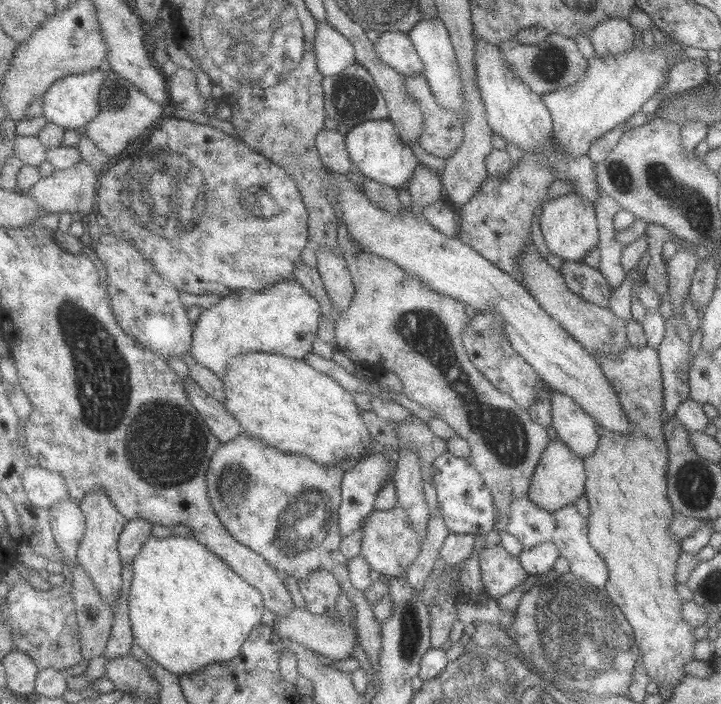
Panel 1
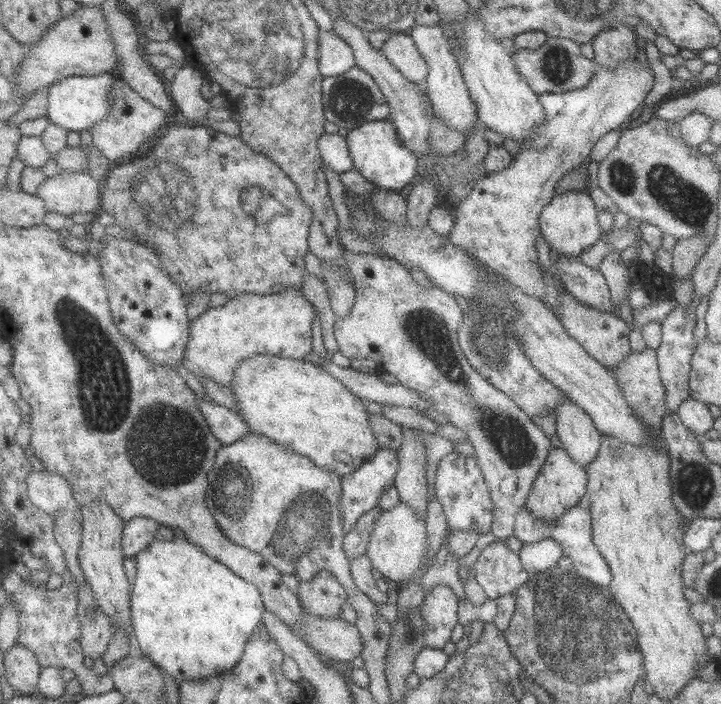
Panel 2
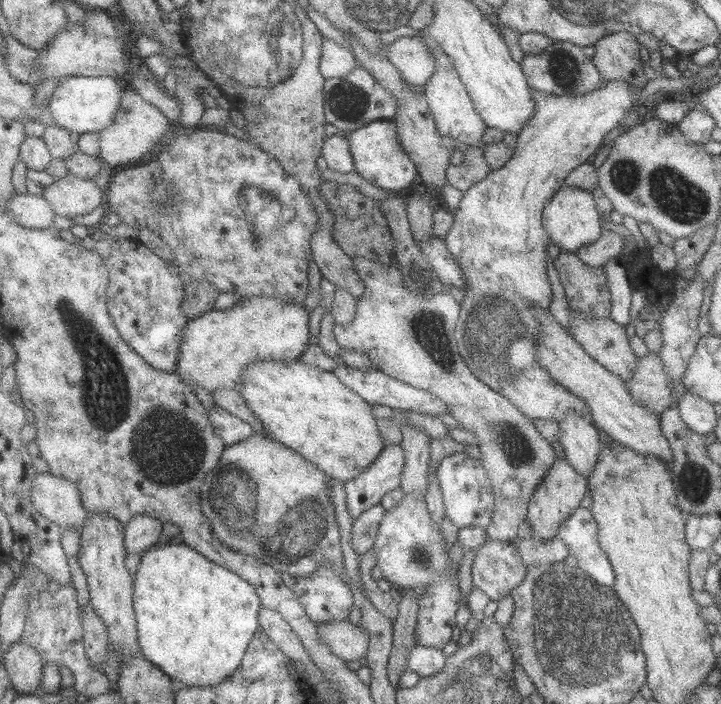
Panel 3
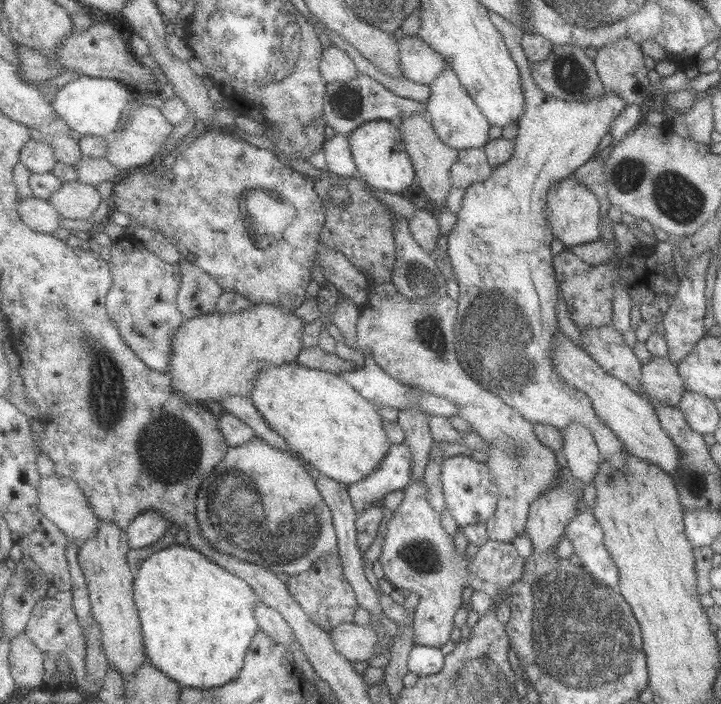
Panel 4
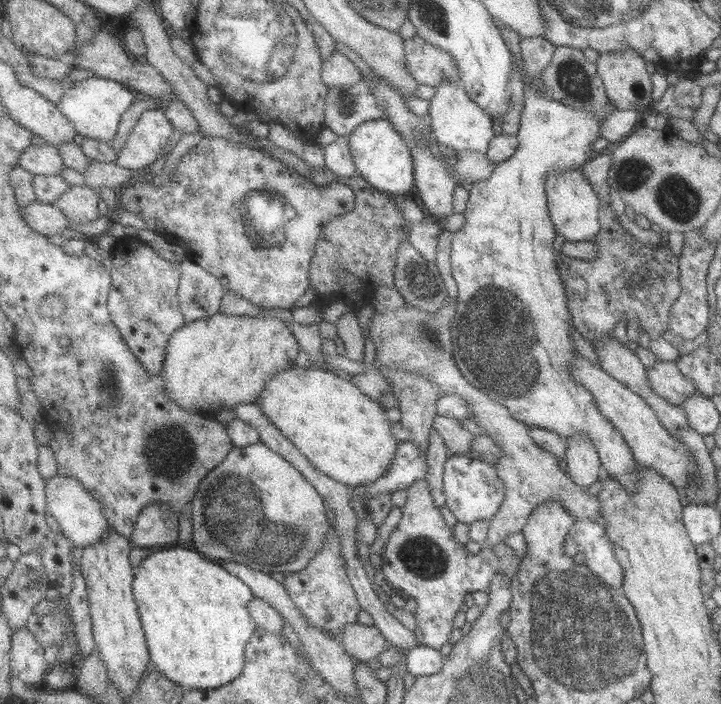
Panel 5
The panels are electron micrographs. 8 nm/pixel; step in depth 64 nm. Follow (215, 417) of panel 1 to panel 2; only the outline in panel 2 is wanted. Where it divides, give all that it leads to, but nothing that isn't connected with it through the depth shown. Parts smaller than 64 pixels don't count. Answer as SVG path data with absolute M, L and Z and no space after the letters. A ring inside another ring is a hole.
M199 397L199 406L203 408L204 415L207 416L208 422L211 423L212 430L216 436L222 440L224 445L231 445L246 435L252 433L252 426L244 420L244 417L223 406L213 399Z

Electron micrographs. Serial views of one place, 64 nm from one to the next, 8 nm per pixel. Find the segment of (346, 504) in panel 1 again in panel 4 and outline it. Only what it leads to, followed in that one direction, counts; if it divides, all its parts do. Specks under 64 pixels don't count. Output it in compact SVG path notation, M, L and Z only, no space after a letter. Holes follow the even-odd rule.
M403 442L392 445L392 452L380 469L372 476L350 485L350 494L356 510L365 512L370 504L385 499L390 493L398 490L407 490L412 484L414 473L414 450L410 444Z

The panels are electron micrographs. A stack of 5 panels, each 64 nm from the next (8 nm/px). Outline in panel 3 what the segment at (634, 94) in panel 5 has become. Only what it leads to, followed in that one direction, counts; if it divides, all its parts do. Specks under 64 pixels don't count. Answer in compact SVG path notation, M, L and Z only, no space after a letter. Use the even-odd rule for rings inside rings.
M620 31L600 39L595 46L593 64L600 72L601 79L614 79L614 77L624 77L636 91L636 95L641 94L638 89L643 90L648 84L648 78L644 74L643 63L640 58L640 44L636 40L636 35L628 31Z

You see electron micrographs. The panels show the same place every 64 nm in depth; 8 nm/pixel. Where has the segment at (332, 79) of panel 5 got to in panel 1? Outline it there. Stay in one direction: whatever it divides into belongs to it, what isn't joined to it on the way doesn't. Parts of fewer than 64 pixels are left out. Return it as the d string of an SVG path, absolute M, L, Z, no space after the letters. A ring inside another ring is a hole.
M328 20L320 23L316 46L319 68L325 76L343 74L359 62L356 45Z

